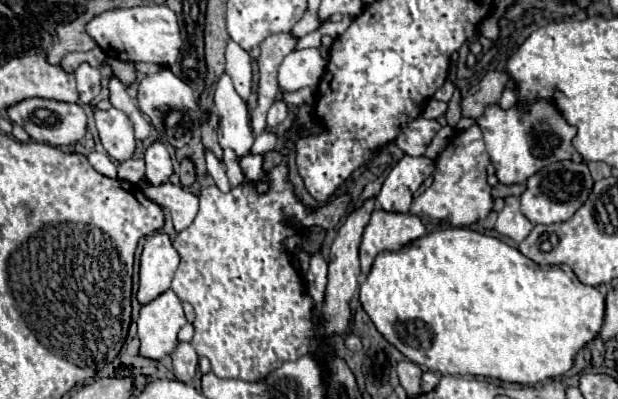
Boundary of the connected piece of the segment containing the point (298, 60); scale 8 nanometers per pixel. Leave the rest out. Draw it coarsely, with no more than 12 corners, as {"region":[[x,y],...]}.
{"region":[[317,48],[293,50],[279,66],[279,86],[317,86],[325,60]]}

